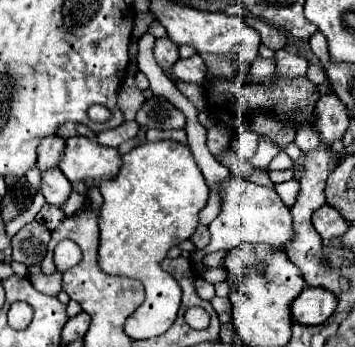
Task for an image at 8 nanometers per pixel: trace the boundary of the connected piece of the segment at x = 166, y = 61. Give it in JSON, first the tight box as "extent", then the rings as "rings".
{"extent":[155,37,179,71],"rings":[[[161,37],[161,39],[155,39],[155,57],[157,57],[157,63],[161,65],[163,71],[171,69],[175,65],[175,61],[179,59],[179,53],[177,53],[177,45],[169,39],[169,37]]]}

